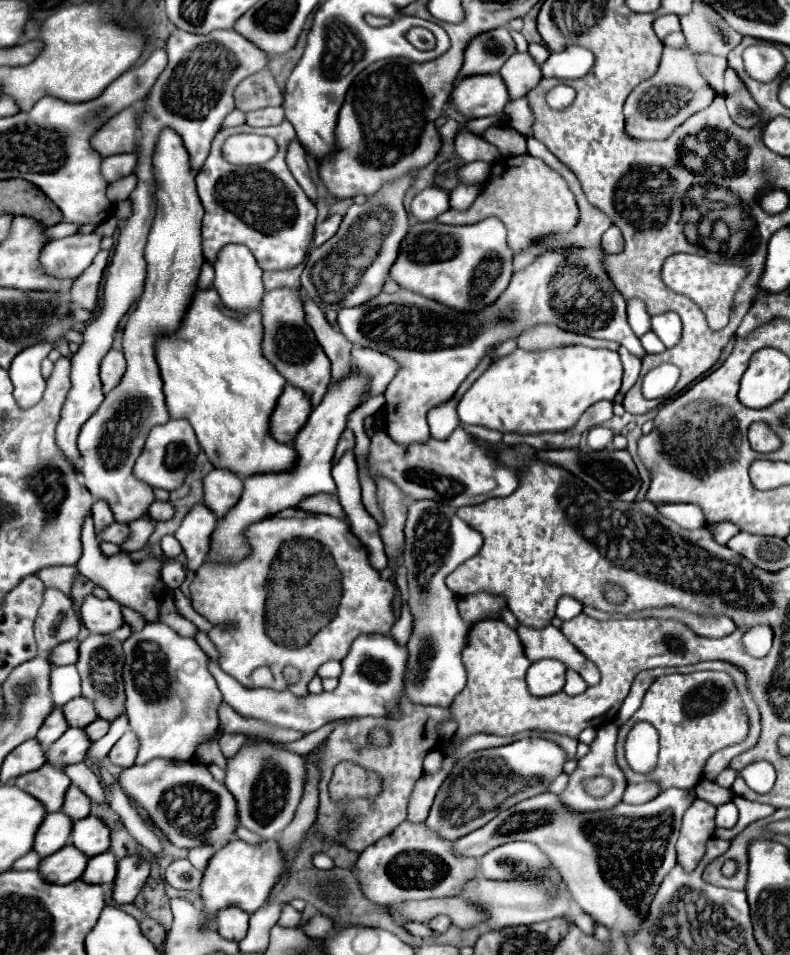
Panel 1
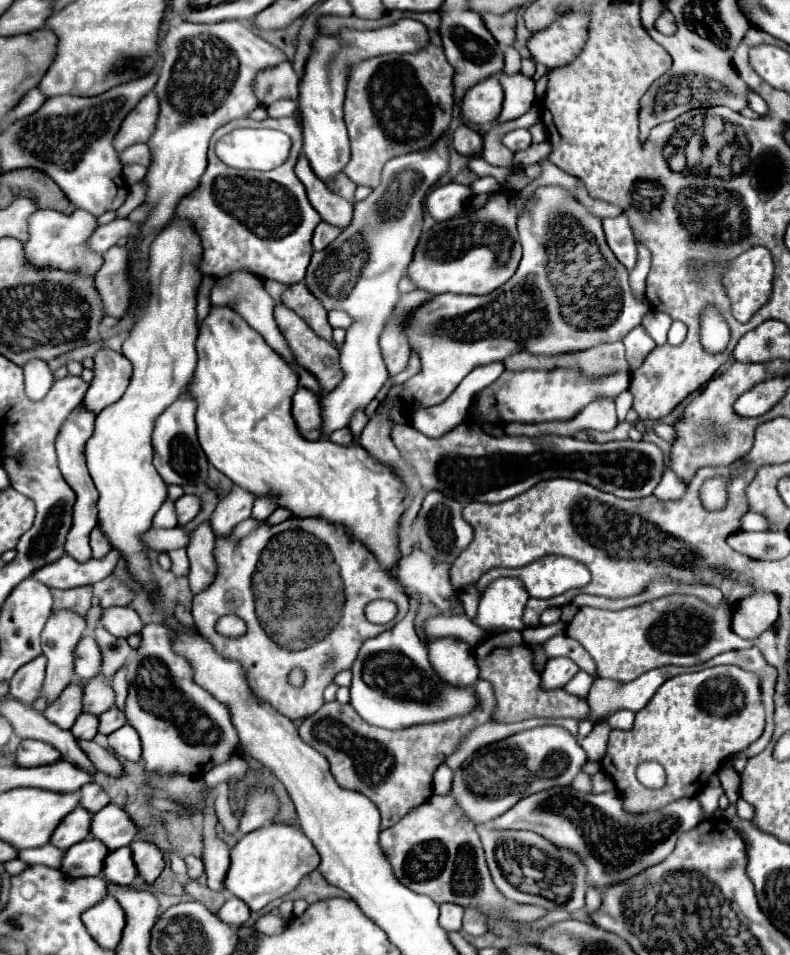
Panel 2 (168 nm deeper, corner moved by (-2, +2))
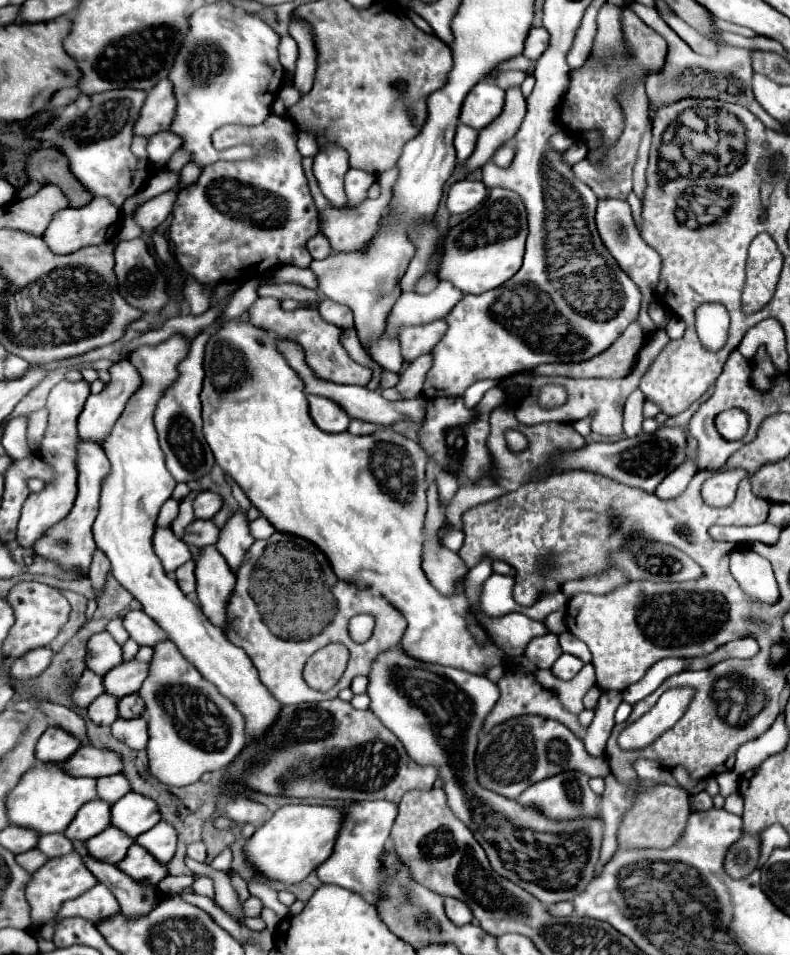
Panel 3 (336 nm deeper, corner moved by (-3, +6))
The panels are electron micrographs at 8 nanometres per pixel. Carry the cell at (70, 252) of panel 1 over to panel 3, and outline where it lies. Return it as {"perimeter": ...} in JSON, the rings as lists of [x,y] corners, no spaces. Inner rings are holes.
{"perimeter":[[[167,191],[167,193],[161,193],[153,199],[149,199],[147,203],[143,203],[137,213],[135,213],[135,219],[137,223],[145,229],[145,231],[153,231],[157,229],[173,211],[173,205],[175,205],[175,199],[177,199],[177,193],[175,191]]]}

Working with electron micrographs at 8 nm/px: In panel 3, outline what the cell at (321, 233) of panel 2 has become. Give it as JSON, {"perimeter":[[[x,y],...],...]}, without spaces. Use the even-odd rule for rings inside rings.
{"perimeter":[[[315,235],[307,241],[307,251],[313,259],[323,259],[323,257],[329,257],[331,255],[331,245],[329,245],[329,239],[323,237],[323,235]]]}

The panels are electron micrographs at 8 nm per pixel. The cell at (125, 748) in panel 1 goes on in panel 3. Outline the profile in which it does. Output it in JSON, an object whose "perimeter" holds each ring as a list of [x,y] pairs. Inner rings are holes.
{"perimeter":[[[137,717],[137,719],[117,719],[111,725],[111,733],[131,745],[131,749],[145,749],[147,745],[147,719],[145,717]]]}

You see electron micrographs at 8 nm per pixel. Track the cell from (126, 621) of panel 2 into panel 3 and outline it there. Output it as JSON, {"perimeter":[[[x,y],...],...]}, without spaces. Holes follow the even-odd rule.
{"perimeter":[[[129,611],[123,619],[123,625],[139,645],[155,647],[159,641],[169,639],[167,633],[143,611]]]}

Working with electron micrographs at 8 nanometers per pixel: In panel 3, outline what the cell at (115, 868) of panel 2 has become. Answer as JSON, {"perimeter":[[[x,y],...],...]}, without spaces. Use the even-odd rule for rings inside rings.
{"perimeter":[[[137,843],[129,849],[127,857],[119,863],[119,869],[123,869],[135,881],[143,881],[151,885],[157,885],[163,877],[169,875],[167,865],[157,861],[151,853],[147,853],[147,849],[143,849]]]}

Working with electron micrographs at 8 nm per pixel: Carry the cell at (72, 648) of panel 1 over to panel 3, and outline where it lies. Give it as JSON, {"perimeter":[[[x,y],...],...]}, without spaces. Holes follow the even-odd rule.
{"perimeter":[[[97,633],[89,639],[87,645],[87,667],[93,669],[95,673],[109,673],[115,665],[123,663],[123,651],[121,645],[107,633]]]}

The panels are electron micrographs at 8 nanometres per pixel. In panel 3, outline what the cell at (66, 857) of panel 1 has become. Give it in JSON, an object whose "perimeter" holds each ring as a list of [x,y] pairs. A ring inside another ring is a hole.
{"perimeter":[[[109,827],[103,833],[91,837],[89,841],[85,841],[87,851],[95,857],[95,859],[103,859],[107,863],[119,863],[125,855],[127,849],[135,843],[133,837],[127,837],[121,829],[117,827]]]}

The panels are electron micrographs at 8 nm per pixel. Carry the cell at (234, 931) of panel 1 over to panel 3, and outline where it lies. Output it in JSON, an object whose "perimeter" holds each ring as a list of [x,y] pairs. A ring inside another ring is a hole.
{"perimeter":[[[251,897],[243,903],[243,911],[245,911],[245,917],[259,917],[263,911],[263,903],[259,899]]]}

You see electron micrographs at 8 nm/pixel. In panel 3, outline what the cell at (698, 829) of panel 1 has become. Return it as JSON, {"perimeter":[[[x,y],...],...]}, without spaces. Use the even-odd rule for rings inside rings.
{"perimeter":[[[727,771],[727,773],[721,773],[717,775],[717,783],[721,787],[721,795],[731,795],[731,793],[737,793],[737,787],[739,787],[739,775],[735,775],[733,771]]]}

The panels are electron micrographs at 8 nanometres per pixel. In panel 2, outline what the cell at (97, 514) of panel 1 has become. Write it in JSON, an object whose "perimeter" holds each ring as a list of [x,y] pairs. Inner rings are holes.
{"perimeter":[[[96,525],[94,531],[90,533],[90,547],[92,547],[94,557],[104,557],[110,551],[110,541],[106,535],[102,535],[100,525]]]}

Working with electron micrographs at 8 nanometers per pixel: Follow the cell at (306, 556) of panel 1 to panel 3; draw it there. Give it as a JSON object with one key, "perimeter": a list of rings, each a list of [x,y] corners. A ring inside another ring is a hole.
{"perimeter":[[[297,537],[271,545],[267,545],[267,541],[255,543],[237,573],[237,587],[227,607],[229,641],[245,649],[259,671],[261,683],[281,705],[319,701],[319,693],[303,681],[301,671],[305,661],[315,651],[329,645],[329,641],[341,643],[349,649],[347,669],[331,689],[331,699],[335,699],[341,689],[350,687],[357,675],[367,675],[371,671],[373,657],[379,657],[383,649],[397,645],[405,631],[403,615],[371,591],[367,593],[365,589],[341,581],[341,597],[335,597],[335,593],[331,593],[325,585],[317,559],[315,545]],[[359,613],[369,613],[375,617],[373,635],[365,643],[355,643],[347,631],[349,619]]]}

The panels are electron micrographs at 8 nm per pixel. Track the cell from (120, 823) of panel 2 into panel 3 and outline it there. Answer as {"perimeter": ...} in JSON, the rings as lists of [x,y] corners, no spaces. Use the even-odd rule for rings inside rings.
{"perimeter":[[[129,791],[111,809],[111,823],[131,837],[137,837],[159,823],[159,807],[149,797]]]}

